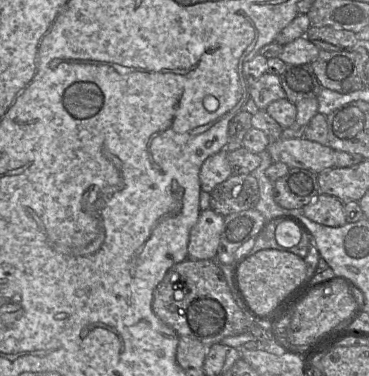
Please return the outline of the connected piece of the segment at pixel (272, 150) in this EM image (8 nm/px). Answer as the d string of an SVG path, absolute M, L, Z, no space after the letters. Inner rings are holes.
M304 137L271 141L266 150L273 162L283 162L289 168L320 173L334 167L334 149Z

